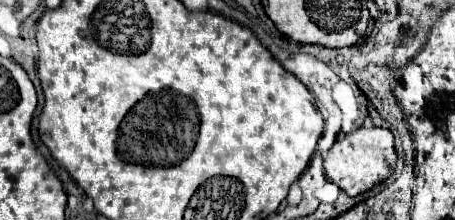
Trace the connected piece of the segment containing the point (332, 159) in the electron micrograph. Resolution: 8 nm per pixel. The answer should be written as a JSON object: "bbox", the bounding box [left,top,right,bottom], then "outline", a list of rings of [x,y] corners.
{"bbox":[325,127,397,197],"outline":[[[359,127],[349,135],[345,133],[337,135],[325,159],[325,175],[331,183],[341,187],[349,197],[357,197],[361,193],[371,191],[387,177],[391,177],[395,169],[395,161],[397,161],[397,149],[395,149],[393,133],[389,129]]]}

